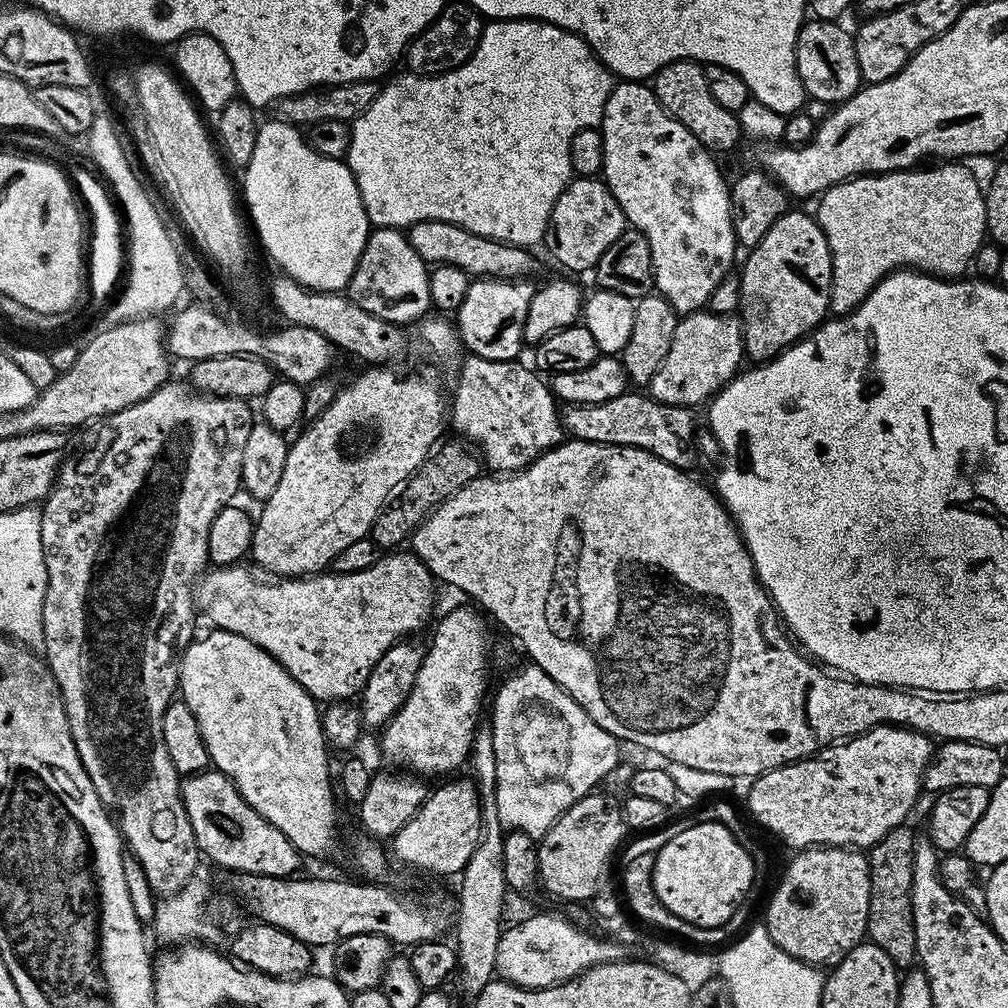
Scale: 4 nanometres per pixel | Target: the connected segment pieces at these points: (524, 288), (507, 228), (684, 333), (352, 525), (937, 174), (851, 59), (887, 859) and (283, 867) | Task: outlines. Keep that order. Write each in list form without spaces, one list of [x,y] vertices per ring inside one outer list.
[[[476,278],[473,279],[470,290],[466,290],[466,298],[462,302],[462,306],[454,314],[454,327],[458,333],[458,340],[461,345],[464,344],[469,349],[467,350],[471,355],[478,358],[486,358],[487,360],[516,360],[519,357],[520,348],[525,347],[524,342],[524,323],[526,322],[526,310],[530,310],[530,298],[534,291],[533,285],[528,285],[529,281],[524,278],[513,278],[510,280],[501,280],[499,278]]]
[[[518,19],[487,21],[472,57],[454,70],[443,72],[440,76],[403,75],[394,77],[388,85],[385,83],[374,102],[370,102],[367,110],[350,124],[352,137],[346,163],[356,179],[369,225],[372,228],[407,230],[423,220],[441,220],[462,226],[487,240],[513,244],[515,248],[535,249],[535,244],[539,240],[541,243],[548,235],[550,210],[554,210],[558,194],[562,194],[574,178],[570,166],[570,142],[574,142],[574,134],[578,134],[578,130],[599,128],[614,87],[612,73],[580,36],[542,20]]]
[[[707,310],[689,312],[677,319],[670,354],[666,354],[662,366],[658,366],[658,374],[654,374],[650,395],[663,404],[683,408],[703,405],[728,385],[728,381],[741,371],[740,363],[745,360],[744,333],[741,321],[735,315],[718,316]]]
[[[368,366],[363,369],[365,372],[361,374],[361,376],[356,376],[352,381],[349,382],[348,385],[341,387],[339,391],[337,391],[336,397],[334,398],[334,402],[330,402],[330,406],[326,406],[326,410],[319,416],[318,419],[311,421],[307,425],[308,429],[305,430],[304,433],[301,434],[300,437],[295,441],[294,439],[291,441],[290,447],[288,449],[288,457],[286,458],[286,470],[282,470],[282,482],[278,482],[278,490],[274,490],[274,494],[270,494],[270,498],[266,501],[263,501],[262,507],[264,508],[260,512],[260,517],[257,515],[255,517],[254,523],[256,525],[256,529],[254,530],[254,534],[252,535],[252,550],[250,553],[251,559],[256,559],[258,563],[261,564],[262,567],[265,568],[268,572],[273,572],[271,575],[276,578],[303,578],[305,576],[310,576],[313,574],[320,574],[325,571],[331,565],[332,560],[334,558],[338,558],[338,554],[342,554],[342,550],[346,550],[346,546],[351,546],[353,542],[358,542],[359,540],[365,539],[372,531],[372,523],[376,521],[376,515],[379,514],[384,508],[384,505],[388,502],[388,497],[395,493],[396,489],[400,487],[401,484],[404,483],[405,480],[409,480],[410,477],[414,473],[418,471],[418,469],[422,466],[422,462],[427,460],[429,456],[432,455],[434,449],[437,447],[440,435],[443,434],[444,428],[446,432],[446,388],[444,392],[444,384],[440,381],[440,376],[435,372],[432,368],[424,368],[421,372],[408,372],[403,376],[400,372],[395,372],[392,369],[392,366]]]
[[[963,163],[941,164],[944,164],[941,168],[928,168],[915,174],[869,174],[843,180],[819,197],[820,205],[814,209],[814,215],[832,251],[830,308],[836,316],[853,312],[884,277],[897,270],[915,270],[941,278],[960,278],[967,273],[964,271],[969,271],[988,231],[984,188],[970,169],[960,165]]]
[[[805,19],[804,25],[796,39],[796,69],[805,93],[811,99],[821,100],[829,106],[839,106],[859,92],[862,87],[860,71],[858,70],[858,54],[856,53],[856,38],[851,31],[843,28],[843,23],[834,20]]]
[[[901,826],[890,830],[886,838],[882,838],[866,852],[870,866],[870,914],[867,939],[882,950],[886,950],[886,954],[890,954],[890,958],[900,970],[911,969],[917,959],[912,909],[914,846],[917,839],[917,833],[912,833],[908,826]]]
[[[205,770],[187,777],[180,785],[184,809],[194,830],[196,845],[220,868],[229,868],[232,874],[249,876],[282,876],[292,878],[300,868],[301,853],[288,841],[286,834],[278,830],[258,810],[254,810],[242,798],[232,781],[218,771]]]

